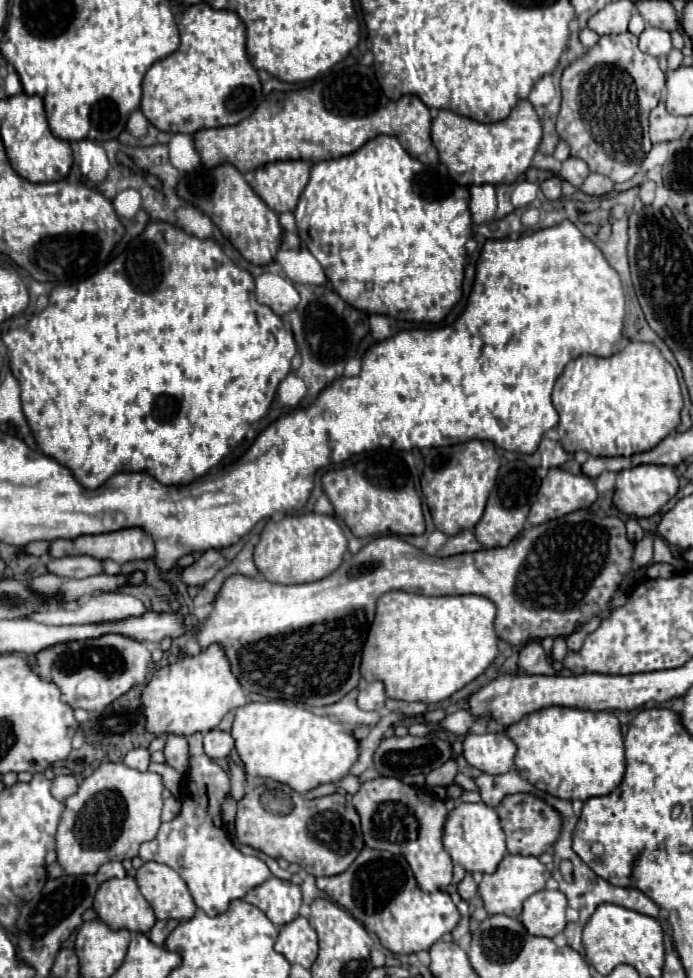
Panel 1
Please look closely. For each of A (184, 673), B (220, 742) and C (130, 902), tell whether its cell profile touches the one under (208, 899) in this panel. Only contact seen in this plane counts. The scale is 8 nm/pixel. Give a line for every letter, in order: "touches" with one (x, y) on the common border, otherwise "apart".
A: touches (196, 732)
B: touches (211, 757)
C: apart

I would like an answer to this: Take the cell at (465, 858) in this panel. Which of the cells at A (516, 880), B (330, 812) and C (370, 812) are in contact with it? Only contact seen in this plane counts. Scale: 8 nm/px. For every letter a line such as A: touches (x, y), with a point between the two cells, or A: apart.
A: touches (496, 867)
B: apart
C: touches (442, 843)

